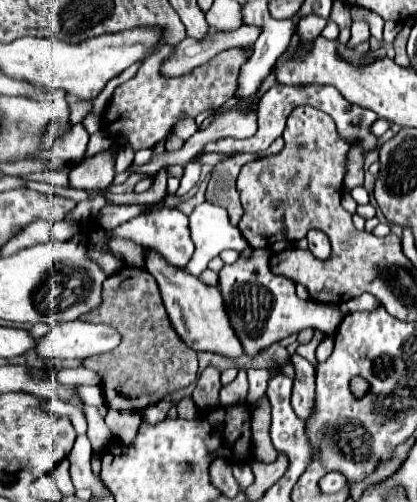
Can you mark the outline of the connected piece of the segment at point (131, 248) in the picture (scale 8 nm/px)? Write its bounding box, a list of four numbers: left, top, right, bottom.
[110,238,144,268]

